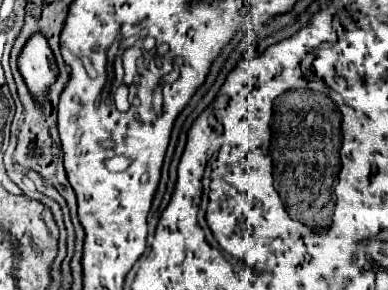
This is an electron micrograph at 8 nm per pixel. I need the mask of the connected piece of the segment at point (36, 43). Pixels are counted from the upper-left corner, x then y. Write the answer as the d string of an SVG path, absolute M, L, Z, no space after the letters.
M33 34L29 42L25 44L21 56L19 56L19 70L31 90L31 94L39 100L45 102L45 94L49 86L55 82L57 76L57 66L53 60L53 52L43 38L43 34Z

